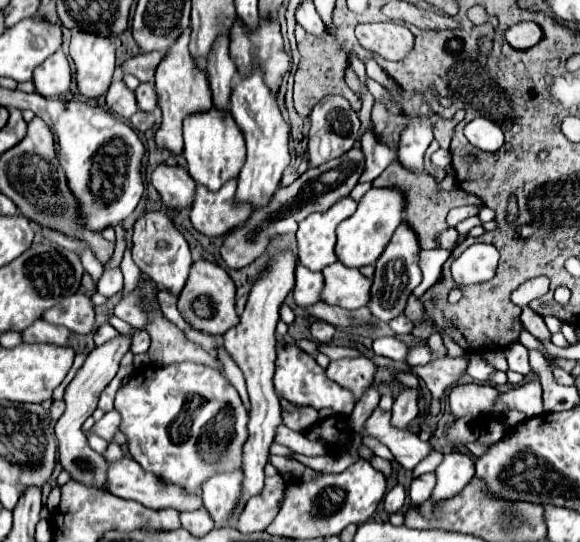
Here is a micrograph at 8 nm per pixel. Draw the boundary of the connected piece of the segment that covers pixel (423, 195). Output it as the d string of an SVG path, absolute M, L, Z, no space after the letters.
M392 163L390 167L386 167L382 171L382 175L372 181L372 185L374 187L388 187L390 185L390 187L398 187L398 189L404 191L404 195L406 195L406 211L404 211L406 215L404 215L404 219L418 233L422 249L438 247L436 241L434 241L434 237L436 237L436 233L448 229L448 225L446 225L446 213L452 207L458 207L458 205L478 205L478 207L482 207L484 205L480 201L480 197L476 197L472 193L466 193L460 187L456 187L452 191L438 191L438 185L434 183L432 177L428 177L428 175L410 175L410 171L404 171L404 167L400 167L398 163Z

